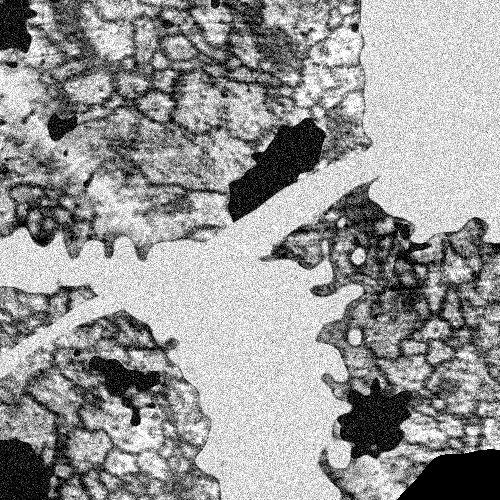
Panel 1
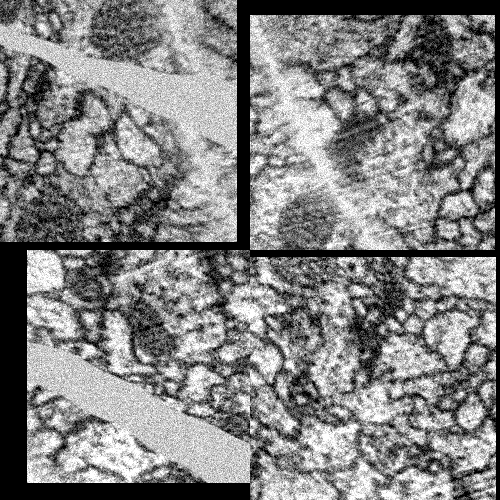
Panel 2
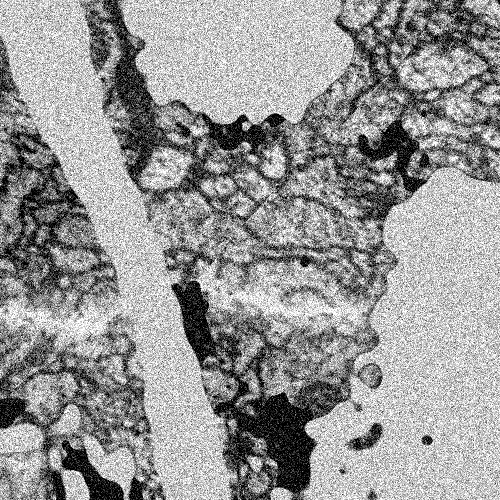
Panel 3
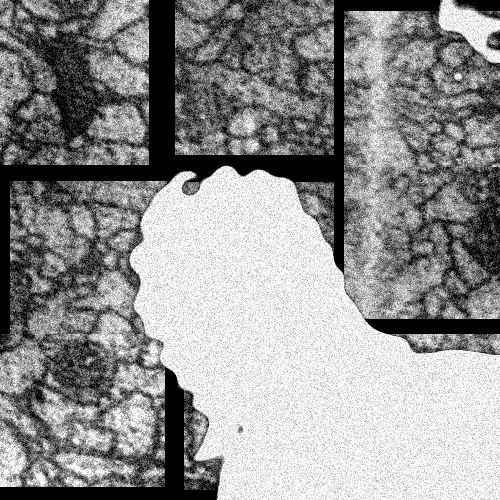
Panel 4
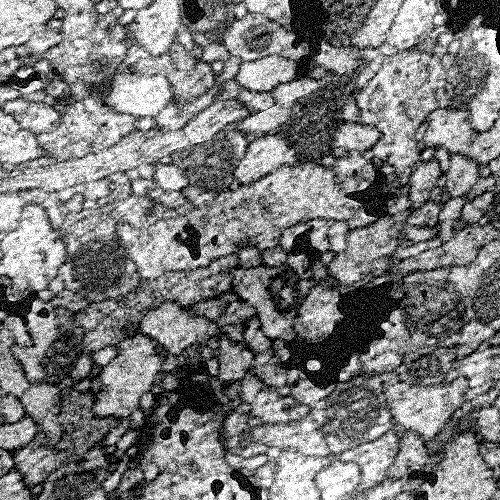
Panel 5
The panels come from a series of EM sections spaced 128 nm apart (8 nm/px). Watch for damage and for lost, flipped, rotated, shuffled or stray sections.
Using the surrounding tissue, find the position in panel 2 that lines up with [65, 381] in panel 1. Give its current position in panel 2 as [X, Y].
[364, 455]

